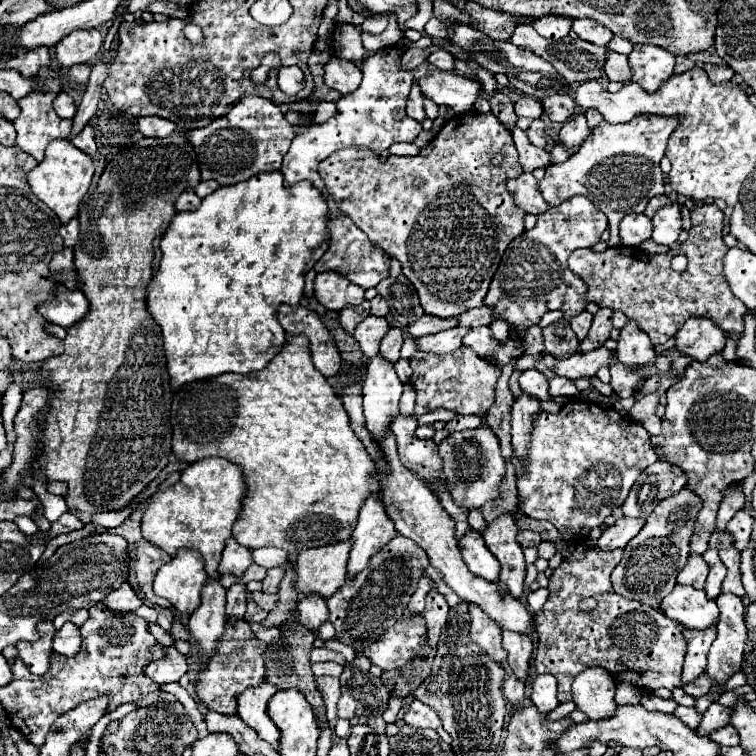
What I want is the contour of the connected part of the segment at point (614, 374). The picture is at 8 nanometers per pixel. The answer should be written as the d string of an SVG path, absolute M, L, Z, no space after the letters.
M621 363L611 365L609 369L611 369L611 383L609 385L613 387L613 391L619 397L631 397L633 395L633 389L637 387L637 383L641 379L641 375L637 371L621 365Z

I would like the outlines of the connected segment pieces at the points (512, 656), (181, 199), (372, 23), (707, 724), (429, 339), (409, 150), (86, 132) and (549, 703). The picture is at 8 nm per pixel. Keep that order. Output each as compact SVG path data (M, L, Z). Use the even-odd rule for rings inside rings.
M503 629L503 647L509 653L509 665L517 679L525 681L529 671L529 657L533 653L533 637L525 637L525 633L505 633Z
M185 189L185 193L181 193L175 201L175 209L177 211L195 211L199 207L201 199L195 195L193 189Z
M375 15L375 17L369 17L369 19L365 19L363 21L363 25L361 25L361 31L367 31L367 33L375 33L375 35L379 35L385 27L387 27L387 15Z
M713 702L713 705L703 713L703 721L701 721L701 727L697 729L697 733L699 735L709 735L709 733L728 725L730 713L731 708Z
M455 327L455 329L447 329L435 335L425 335L415 339L415 345L419 351L427 351L427 353L451 353L457 351L461 347L461 339L467 333L467 327Z
M395 143L389 147L389 151L393 155L419 155L421 153L421 149L413 143Z
M87 125L75 139L73 139L73 145L77 147L77 149L81 149L83 153L87 153L87 155L95 155L95 151L97 151L97 145L95 145L95 135L93 135L93 127L91 125Z
M537 675L535 677L533 689L531 689L531 701L541 713L549 713L559 705L557 681L553 675Z

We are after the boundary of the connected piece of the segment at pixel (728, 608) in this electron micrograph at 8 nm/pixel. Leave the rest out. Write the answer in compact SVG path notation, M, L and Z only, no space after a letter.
M721 593L717 597L719 605L719 623L717 639L708 653L707 675L715 685L723 685L733 673L739 671L745 655L745 605L743 599L733 593Z

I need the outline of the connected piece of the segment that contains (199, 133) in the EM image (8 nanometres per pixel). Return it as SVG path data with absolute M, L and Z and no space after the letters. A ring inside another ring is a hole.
M245 97L233 105L227 115L215 119L203 129L187 133L199 159L201 179L215 179L219 185L235 185L261 171L281 169L281 161L295 135L297 127L283 119L283 113L273 101L261 97Z

